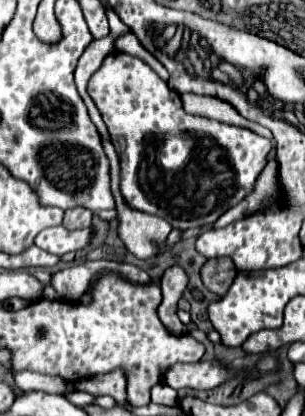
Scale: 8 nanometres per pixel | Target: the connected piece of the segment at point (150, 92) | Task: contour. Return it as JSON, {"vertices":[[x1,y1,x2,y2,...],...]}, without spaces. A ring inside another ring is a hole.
{"vertices":[[111,52,101,68,91,76,87,84,87,92,91,100,95,102,107,130,111,136,111,142,115,144,115,150,119,152,119,164,121,164,121,182,119,190,127,200,127,206,137,208,147,214,155,214,167,222,171,222,173,228,187,230,187,228,201,228,211,226,223,212,227,212,231,206,239,204,255,184,255,178,267,164,267,154,273,148,271,140,239,128,229,126,211,118,191,116,183,110,181,98,177,92,173,92,167,82,163,82,143,60,129,56,125,52],[173,166,177,168,177,210,171,210,171,184,173,184]]}

